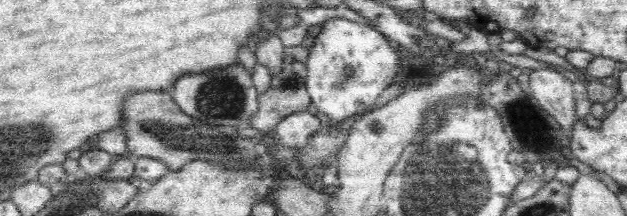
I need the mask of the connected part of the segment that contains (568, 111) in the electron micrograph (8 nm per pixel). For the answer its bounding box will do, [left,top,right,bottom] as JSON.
[529,68,577,139]

